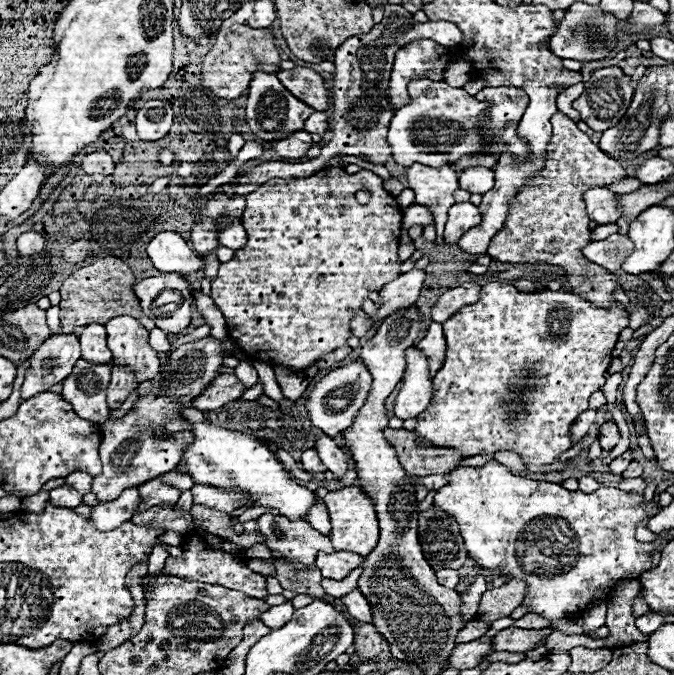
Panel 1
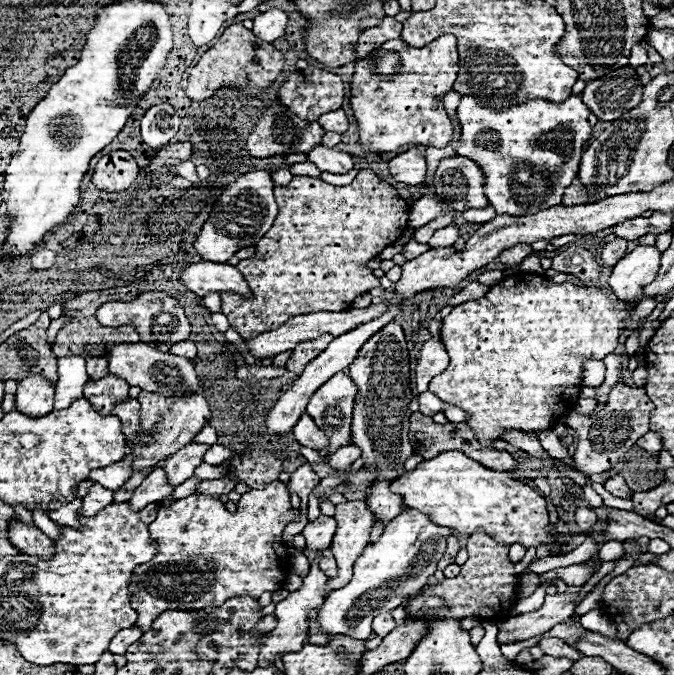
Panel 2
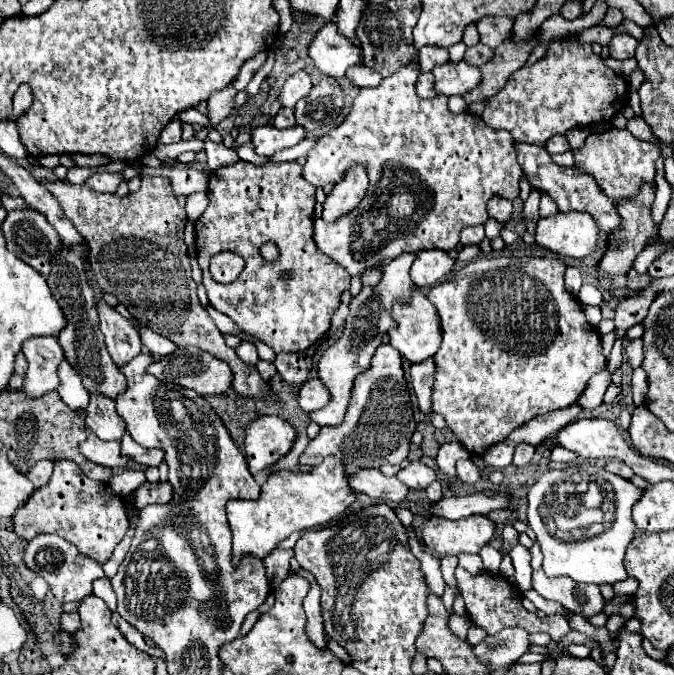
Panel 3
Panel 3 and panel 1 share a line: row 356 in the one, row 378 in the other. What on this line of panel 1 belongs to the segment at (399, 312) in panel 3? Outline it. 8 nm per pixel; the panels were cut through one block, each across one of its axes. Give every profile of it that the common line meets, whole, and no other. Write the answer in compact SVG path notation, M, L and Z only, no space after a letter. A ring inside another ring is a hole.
M414 346L406 350L406 374L396 396L394 414L402 420L422 414L432 396L432 380L428 376L428 362Z

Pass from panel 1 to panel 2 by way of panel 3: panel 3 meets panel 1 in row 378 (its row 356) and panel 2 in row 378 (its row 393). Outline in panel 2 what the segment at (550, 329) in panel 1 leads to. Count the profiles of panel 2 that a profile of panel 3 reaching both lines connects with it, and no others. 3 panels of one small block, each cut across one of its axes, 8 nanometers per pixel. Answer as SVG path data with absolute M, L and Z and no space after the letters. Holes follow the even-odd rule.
M516 272L508 278L502 278L496 286L490 288L490 292L478 300L470 300L470 302L464 302L464 304L458 304L454 306L454 310L444 318L444 328L440 332L440 338L450 354L450 366L434 376L430 380L430 386L428 390L434 392L440 400L448 402L448 404L454 404L458 408L462 408L468 418L466 418L466 424L474 430L474 434L478 436L478 442L482 444L482 448L492 448L494 446L494 440L502 440L502 436L508 432L508 430L522 430L522 432L542 432L542 430L550 430L558 424L558 416L564 416L566 412L574 410L576 402L578 402L578 394L580 394L580 388L582 388L582 366L586 360L590 358L596 358L596 360L602 360L606 354L614 352L616 346L620 344L618 338L620 338L620 322L624 318L628 318L628 314L638 306L636 304L630 304L630 302L624 302L624 300L618 300L618 298L610 298L602 288L580 288L580 286L574 286L570 282L562 282L562 284L556 284L544 276L538 276L538 274L528 274L528 272Z

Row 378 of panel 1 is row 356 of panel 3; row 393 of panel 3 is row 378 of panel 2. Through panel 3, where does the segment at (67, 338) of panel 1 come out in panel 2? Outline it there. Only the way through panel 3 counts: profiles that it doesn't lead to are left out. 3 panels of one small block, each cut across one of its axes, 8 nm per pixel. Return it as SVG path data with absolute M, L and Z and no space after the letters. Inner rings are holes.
M34 374L24 378L18 384L16 392L16 410L26 416L46 416L52 410L54 402L54 384L44 376Z

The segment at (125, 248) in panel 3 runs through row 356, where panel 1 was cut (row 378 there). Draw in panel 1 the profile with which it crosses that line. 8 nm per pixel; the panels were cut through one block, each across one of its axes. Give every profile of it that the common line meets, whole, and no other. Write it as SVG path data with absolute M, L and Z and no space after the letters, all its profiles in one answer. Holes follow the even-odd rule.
M220 374L208 390L204 390L196 400L194 408L206 410L206 408L222 408L222 404L228 404L230 400L238 400L244 394L246 386L234 376L234 374Z

